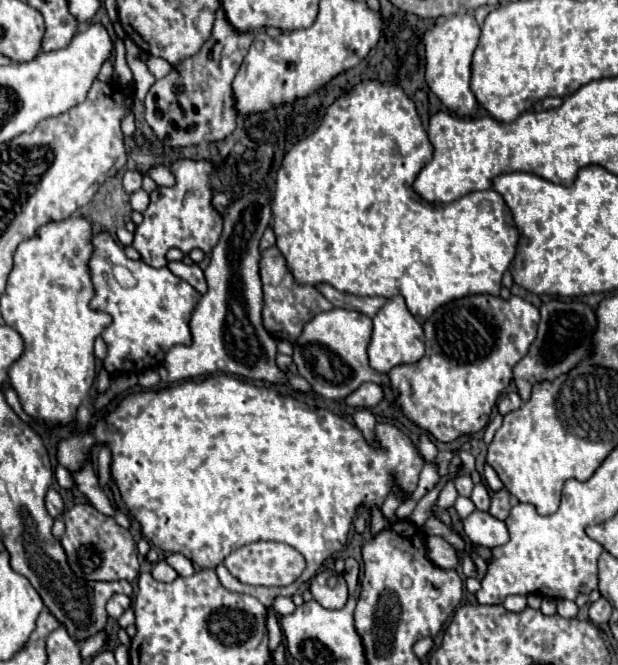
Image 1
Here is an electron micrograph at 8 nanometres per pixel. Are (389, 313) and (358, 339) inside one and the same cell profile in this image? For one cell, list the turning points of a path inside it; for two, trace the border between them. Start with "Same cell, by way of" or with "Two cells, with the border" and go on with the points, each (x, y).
Two cells, with the border (372, 319), (373, 330), (367, 349), (369, 363), (379, 373), (387, 373)

